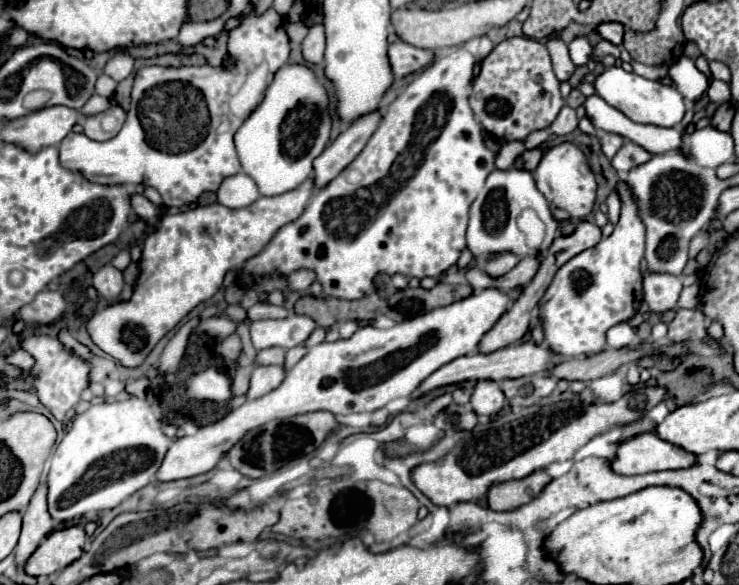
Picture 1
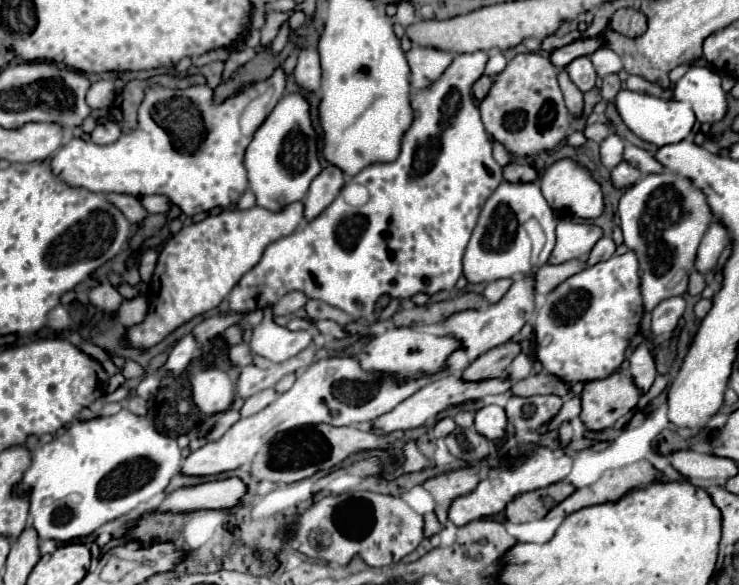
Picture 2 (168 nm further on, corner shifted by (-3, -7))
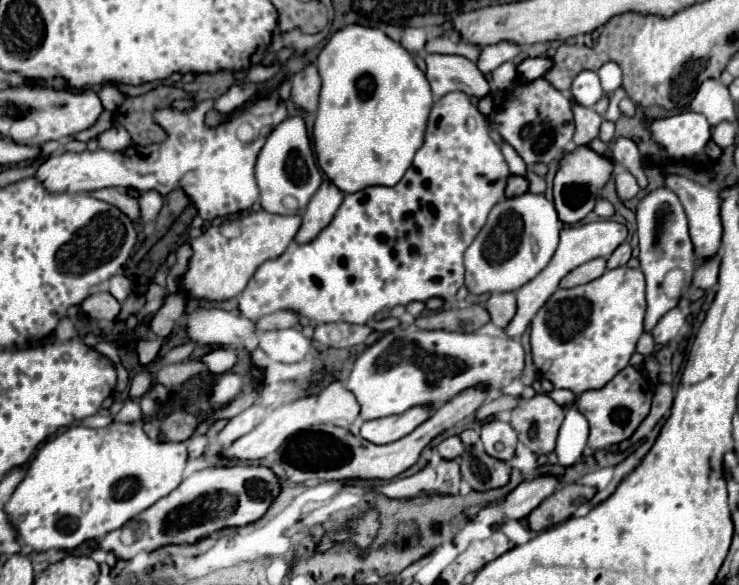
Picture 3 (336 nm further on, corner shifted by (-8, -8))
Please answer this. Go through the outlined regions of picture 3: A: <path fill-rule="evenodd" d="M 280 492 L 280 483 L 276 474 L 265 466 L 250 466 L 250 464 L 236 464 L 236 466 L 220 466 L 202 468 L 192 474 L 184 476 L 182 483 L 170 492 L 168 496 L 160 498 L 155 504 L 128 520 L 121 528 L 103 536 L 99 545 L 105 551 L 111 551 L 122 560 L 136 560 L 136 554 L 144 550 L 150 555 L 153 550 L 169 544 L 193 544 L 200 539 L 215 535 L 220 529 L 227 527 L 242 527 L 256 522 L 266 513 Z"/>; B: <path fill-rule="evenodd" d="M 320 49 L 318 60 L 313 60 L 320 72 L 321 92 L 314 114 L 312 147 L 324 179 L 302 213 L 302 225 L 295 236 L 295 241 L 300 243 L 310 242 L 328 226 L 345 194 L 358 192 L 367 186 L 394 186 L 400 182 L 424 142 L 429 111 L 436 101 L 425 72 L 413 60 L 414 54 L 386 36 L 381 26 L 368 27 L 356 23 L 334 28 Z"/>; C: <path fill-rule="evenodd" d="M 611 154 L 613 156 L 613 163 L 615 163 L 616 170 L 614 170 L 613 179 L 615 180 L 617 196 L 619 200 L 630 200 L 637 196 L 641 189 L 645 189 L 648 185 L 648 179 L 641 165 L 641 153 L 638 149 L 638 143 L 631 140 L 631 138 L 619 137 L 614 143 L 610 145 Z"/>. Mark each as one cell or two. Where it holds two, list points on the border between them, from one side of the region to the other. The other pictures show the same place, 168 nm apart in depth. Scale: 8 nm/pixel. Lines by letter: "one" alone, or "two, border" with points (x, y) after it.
A: one
B: two, border (324, 178), (328, 178), (345, 193)
C: two, border (618, 167), (622, 166), (637, 181), (641, 188)

